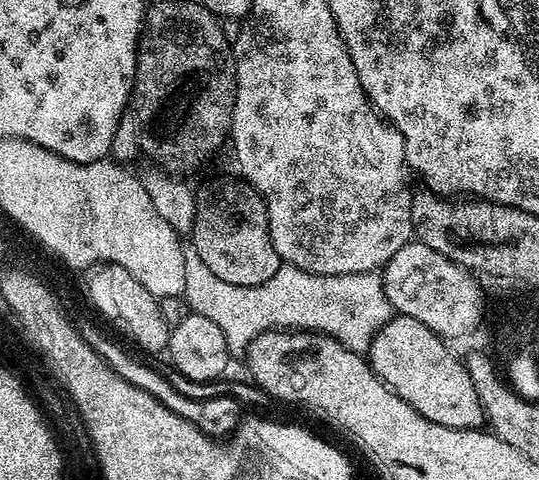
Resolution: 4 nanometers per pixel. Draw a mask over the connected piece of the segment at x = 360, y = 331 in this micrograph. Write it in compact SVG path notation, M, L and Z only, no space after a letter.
M193 245L183 246L184 289L181 294L193 314L208 317L224 333L231 356L241 356L250 342L265 331L317 331L327 335L357 355L365 356L370 340L392 318L392 308L384 293L381 274L373 271L321 275L283 265L264 285L232 285L220 281L196 253Z

